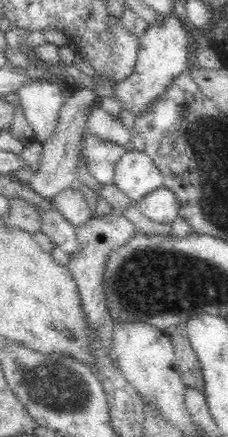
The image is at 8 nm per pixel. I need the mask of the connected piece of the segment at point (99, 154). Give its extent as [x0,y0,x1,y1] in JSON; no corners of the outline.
[80,135,126,184]

